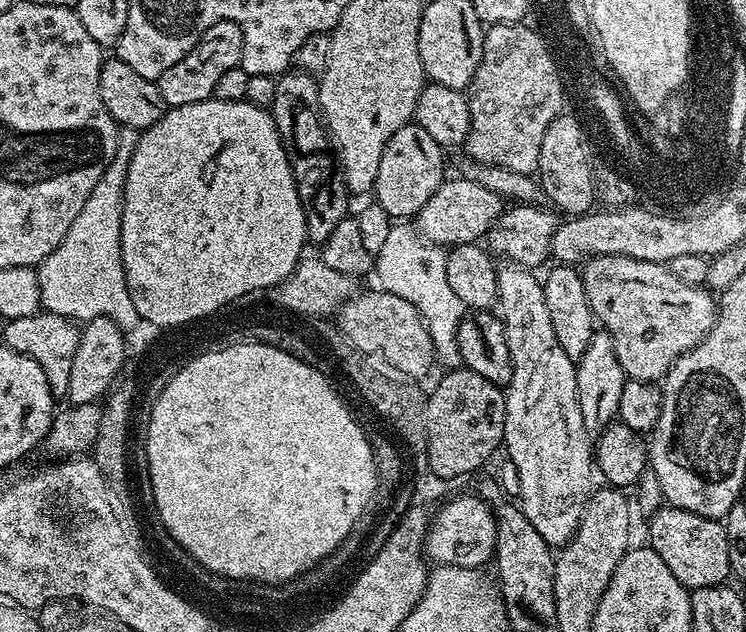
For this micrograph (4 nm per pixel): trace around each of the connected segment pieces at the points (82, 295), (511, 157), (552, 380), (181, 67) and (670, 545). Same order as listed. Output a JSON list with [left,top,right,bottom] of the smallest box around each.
[[38,194,140,330],[466,22,566,174],[496,262,594,546],[156,22,243,108],[647,506,730,590]]

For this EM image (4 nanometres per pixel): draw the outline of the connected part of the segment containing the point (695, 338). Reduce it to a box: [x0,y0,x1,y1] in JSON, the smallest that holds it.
[582,256,717,381]

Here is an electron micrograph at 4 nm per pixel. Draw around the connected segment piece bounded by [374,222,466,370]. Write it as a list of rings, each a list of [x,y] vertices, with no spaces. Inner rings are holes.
[[[404,222],[393,223],[389,236],[380,252],[374,256],[374,276],[380,279],[379,287],[390,294],[398,294],[398,298],[406,298],[410,306],[419,310],[432,339],[432,351],[435,359],[451,370],[460,364],[460,351],[456,335],[460,320],[466,315],[463,302],[450,290],[450,282],[446,282],[446,262],[448,252],[439,244],[425,240],[415,227],[408,228]]]

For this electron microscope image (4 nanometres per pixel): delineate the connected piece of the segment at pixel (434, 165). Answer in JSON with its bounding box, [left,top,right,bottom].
[374,122,446,218]

